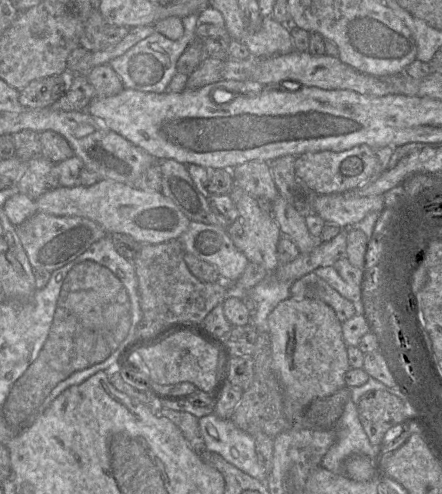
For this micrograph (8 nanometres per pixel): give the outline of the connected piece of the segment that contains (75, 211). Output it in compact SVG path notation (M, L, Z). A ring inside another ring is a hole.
M99 180L91 186L61 187L43 194L36 201L37 212L53 216L79 216L100 225L107 234L122 233L140 244L160 244L178 240L190 220L160 192L143 191L113 180Z

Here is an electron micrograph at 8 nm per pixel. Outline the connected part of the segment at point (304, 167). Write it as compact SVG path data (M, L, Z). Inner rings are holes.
M362 144L344 151L320 151L299 155L295 159L295 173L304 187L315 194L339 194L352 191L377 174L375 149Z

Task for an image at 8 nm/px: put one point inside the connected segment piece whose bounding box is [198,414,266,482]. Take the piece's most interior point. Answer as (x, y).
(221, 436)

